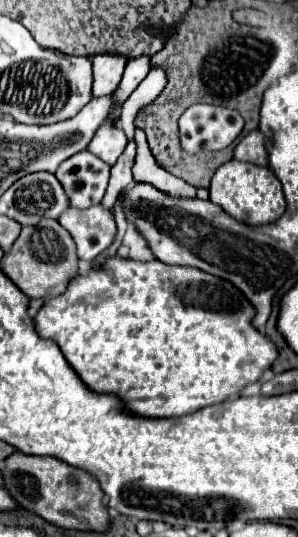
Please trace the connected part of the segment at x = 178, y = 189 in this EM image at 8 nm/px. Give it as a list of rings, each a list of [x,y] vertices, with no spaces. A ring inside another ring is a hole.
[[[136,128],[134,139],[137,145],[135,167],[133,167],[133,179],[135,181],[151,183],[169,195],[179,195],[179,197],[193,197],[195,195],[195,187],[191,187],[187,181],[175,177],[173,173],[169,173],[157,165],[155,157],[149,151],[143,130]]]

